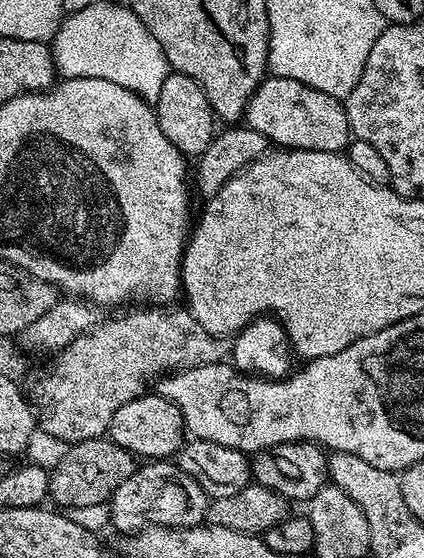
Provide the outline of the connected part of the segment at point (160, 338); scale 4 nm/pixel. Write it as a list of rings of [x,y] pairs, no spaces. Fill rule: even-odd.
[[[148,305],[143,309],[132,309],[136,311],[130,312],[125,319],[101,321],[58,352],[53,371],[40,371],[23,380],[22,387],[39,430],[45,431],[52,439],[61,439],[64,445],[99,439],[107,436],[114,413],[118,413],[126,401],[134,401],[145,394],[152,382],[153,386],[169,373],[225,362],[231,356],[233,340],[229,336],[215,335],[202,329],[191,311],[176,306]]]

